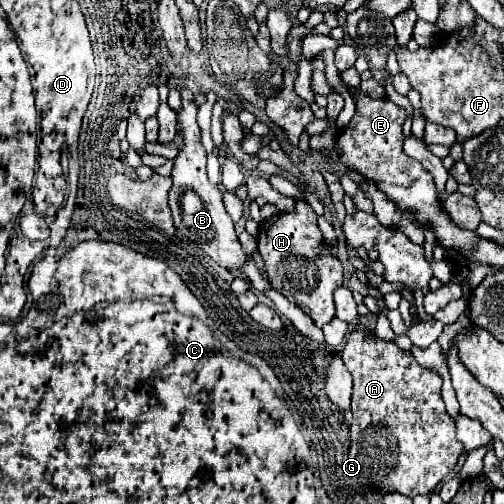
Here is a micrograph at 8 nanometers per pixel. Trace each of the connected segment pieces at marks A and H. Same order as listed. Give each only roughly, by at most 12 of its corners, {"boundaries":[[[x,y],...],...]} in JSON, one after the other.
{"boundaries":[[[354,329],[348,425],[394,435],[378,487],[430,493],[464,447],[440,375]],[[306,201],[260,223],[270,283],[318,327],[344,271]]]}

